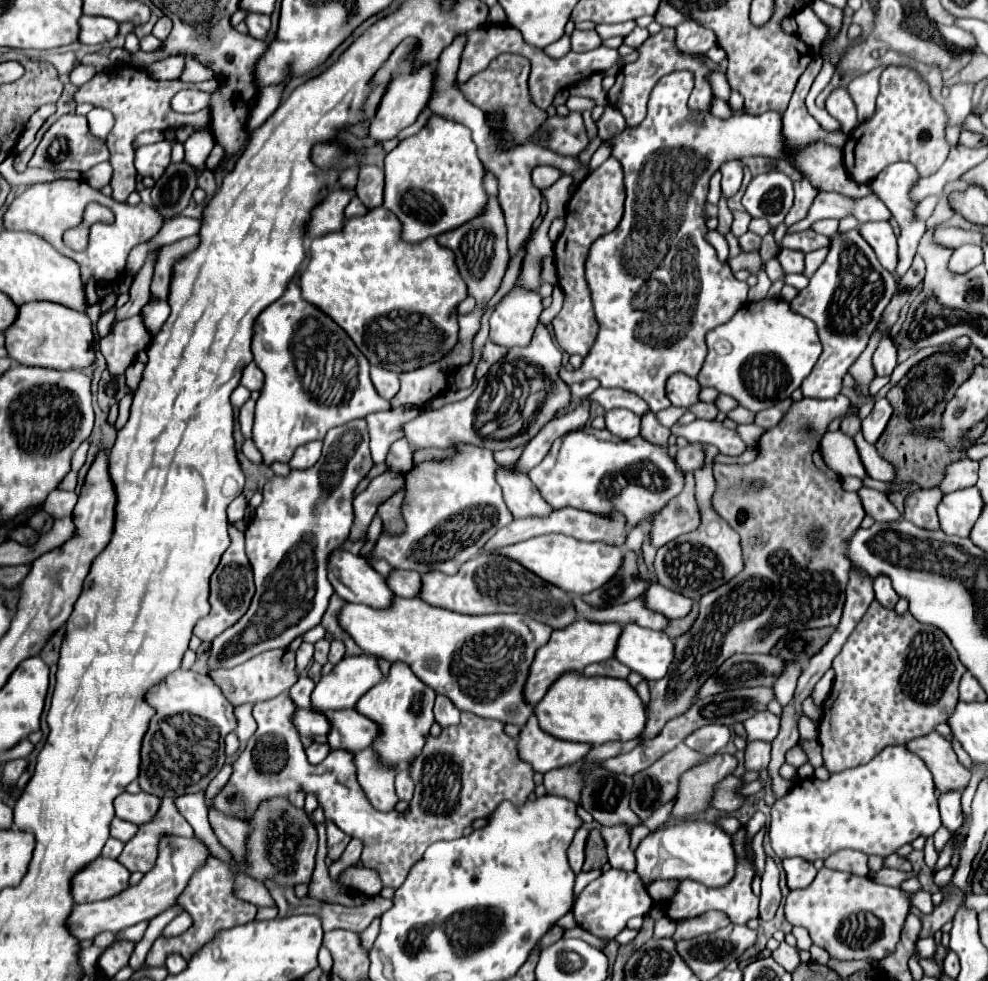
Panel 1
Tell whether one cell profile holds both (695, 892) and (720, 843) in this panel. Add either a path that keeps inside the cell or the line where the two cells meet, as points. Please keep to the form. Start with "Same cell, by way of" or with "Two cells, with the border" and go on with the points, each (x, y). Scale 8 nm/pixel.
Two cells, with the border (680, 880), (698, 881), (698, 883), (703, 883), (704, 885), (706, 885), (706, 887), (711, 888), (720, 887)

